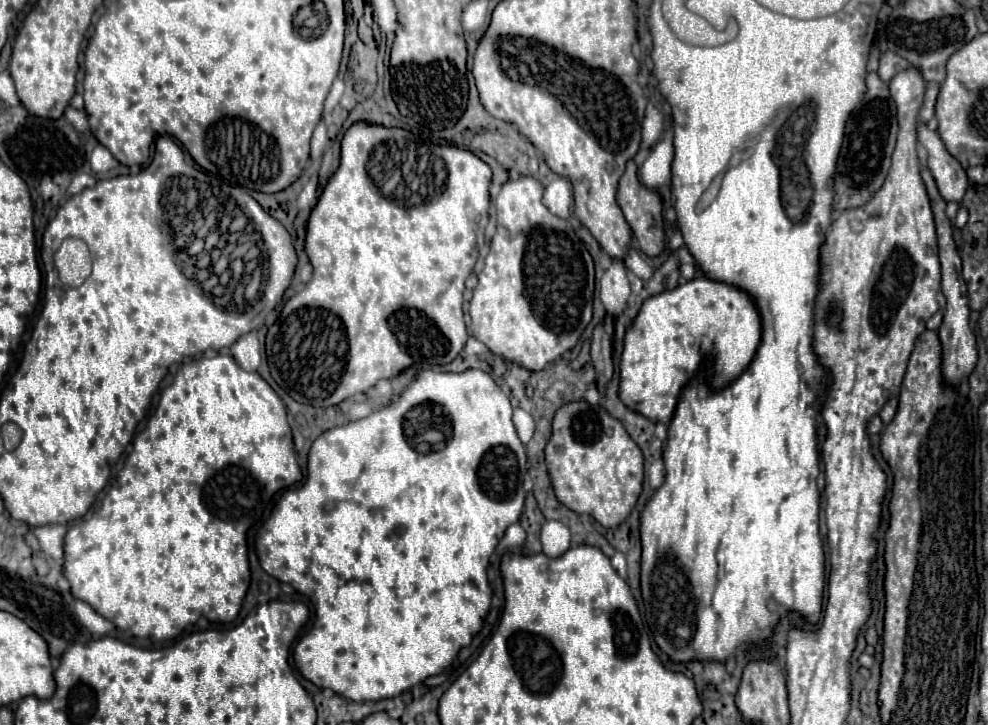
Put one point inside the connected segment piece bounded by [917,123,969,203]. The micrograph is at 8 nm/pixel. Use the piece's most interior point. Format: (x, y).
(950, 176)

